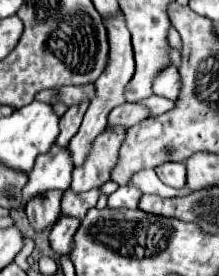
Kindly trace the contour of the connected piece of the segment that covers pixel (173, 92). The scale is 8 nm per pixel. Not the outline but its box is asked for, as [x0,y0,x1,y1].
[153,65,181,101]

